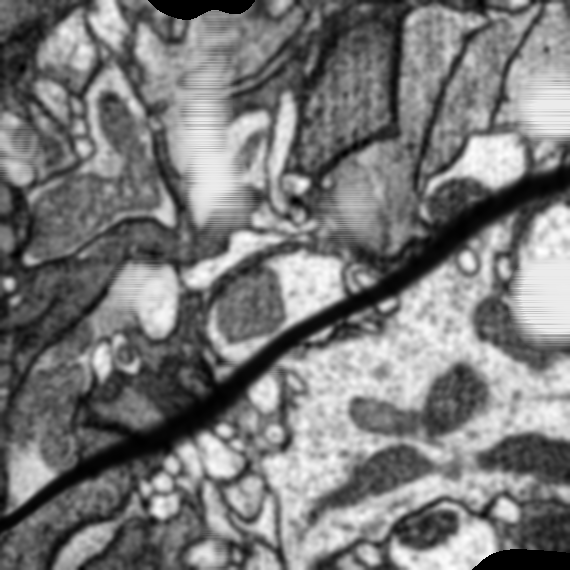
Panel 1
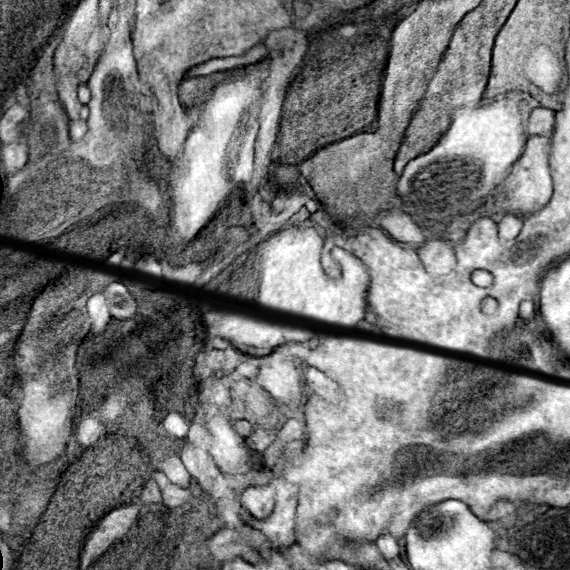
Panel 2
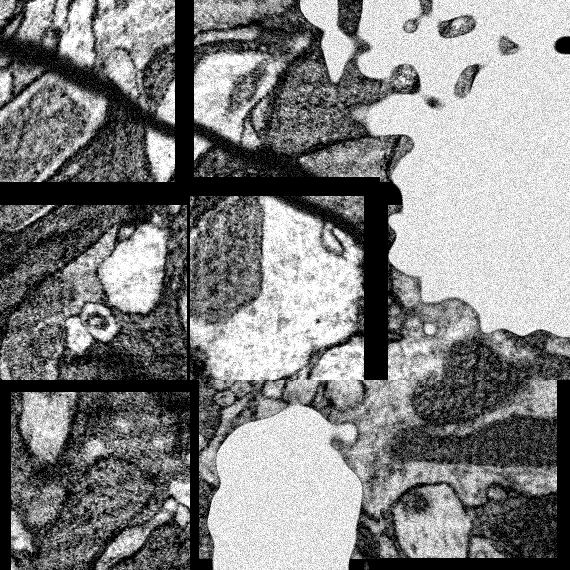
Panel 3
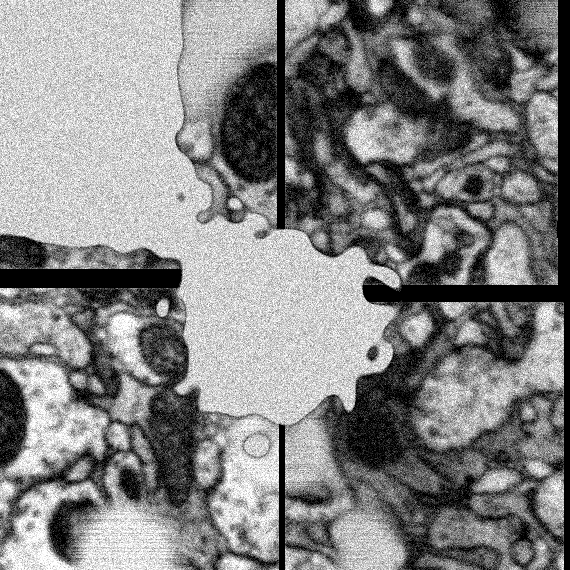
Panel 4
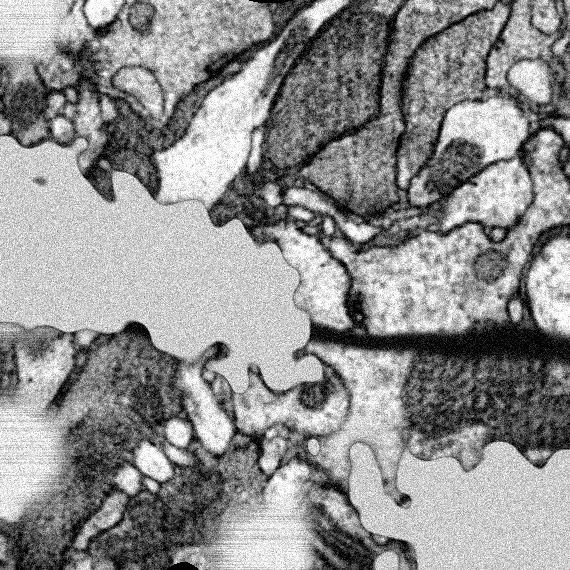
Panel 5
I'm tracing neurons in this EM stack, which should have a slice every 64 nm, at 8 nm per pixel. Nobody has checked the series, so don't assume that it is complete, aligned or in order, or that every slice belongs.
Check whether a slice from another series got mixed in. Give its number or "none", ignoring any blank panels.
4

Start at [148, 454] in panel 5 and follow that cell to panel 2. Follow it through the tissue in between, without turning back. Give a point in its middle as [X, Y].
[176, 472]

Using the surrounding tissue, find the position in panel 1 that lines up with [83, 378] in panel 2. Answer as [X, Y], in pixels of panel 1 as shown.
[82, 437]

